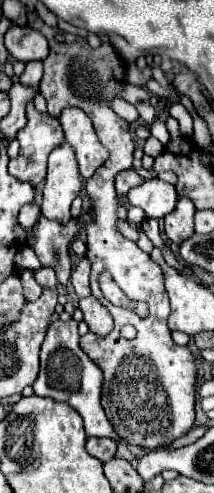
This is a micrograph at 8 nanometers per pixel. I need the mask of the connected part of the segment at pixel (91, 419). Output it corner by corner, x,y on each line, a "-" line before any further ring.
59,319
49,325
45,341
41,345
41,371
33,383
33,391
39,397
51,397
75,407
75,411
85,421
87,437
109,437
113,441
121,441
101,405
101,369
85,355
85,351
81,351
77,321

